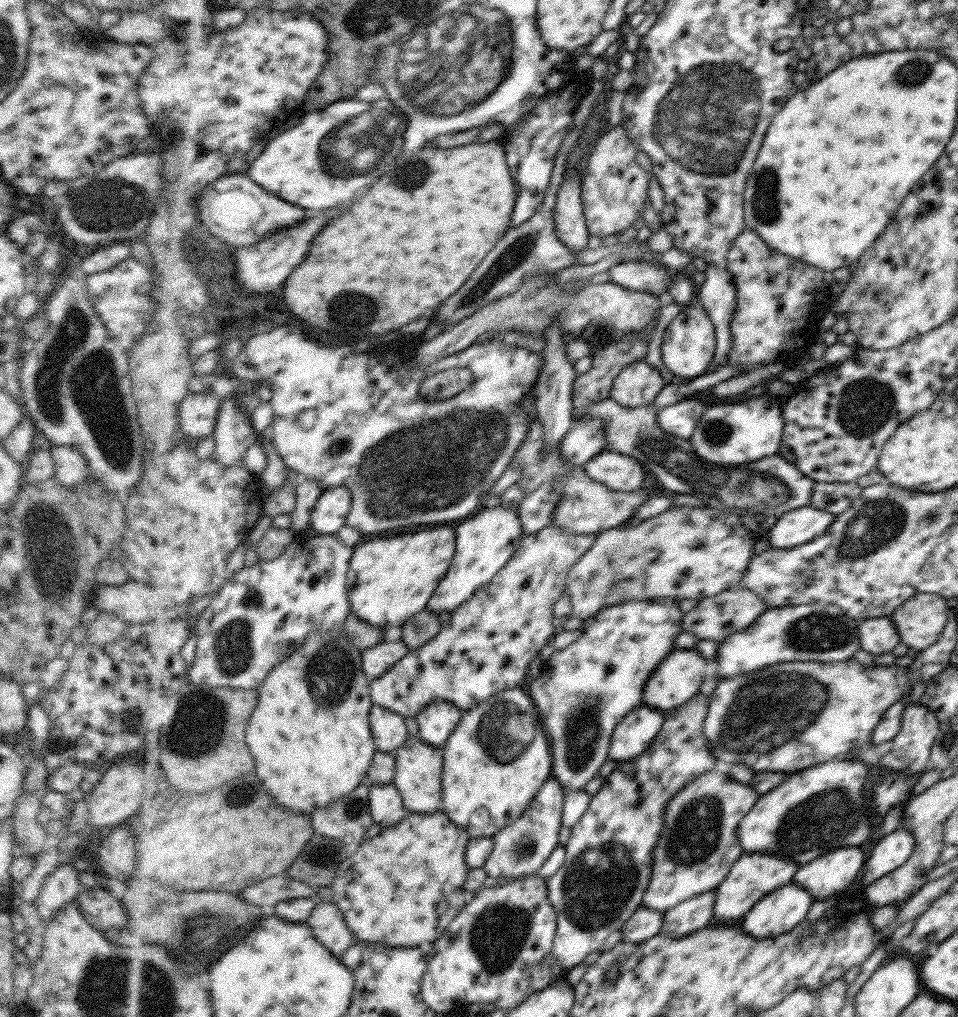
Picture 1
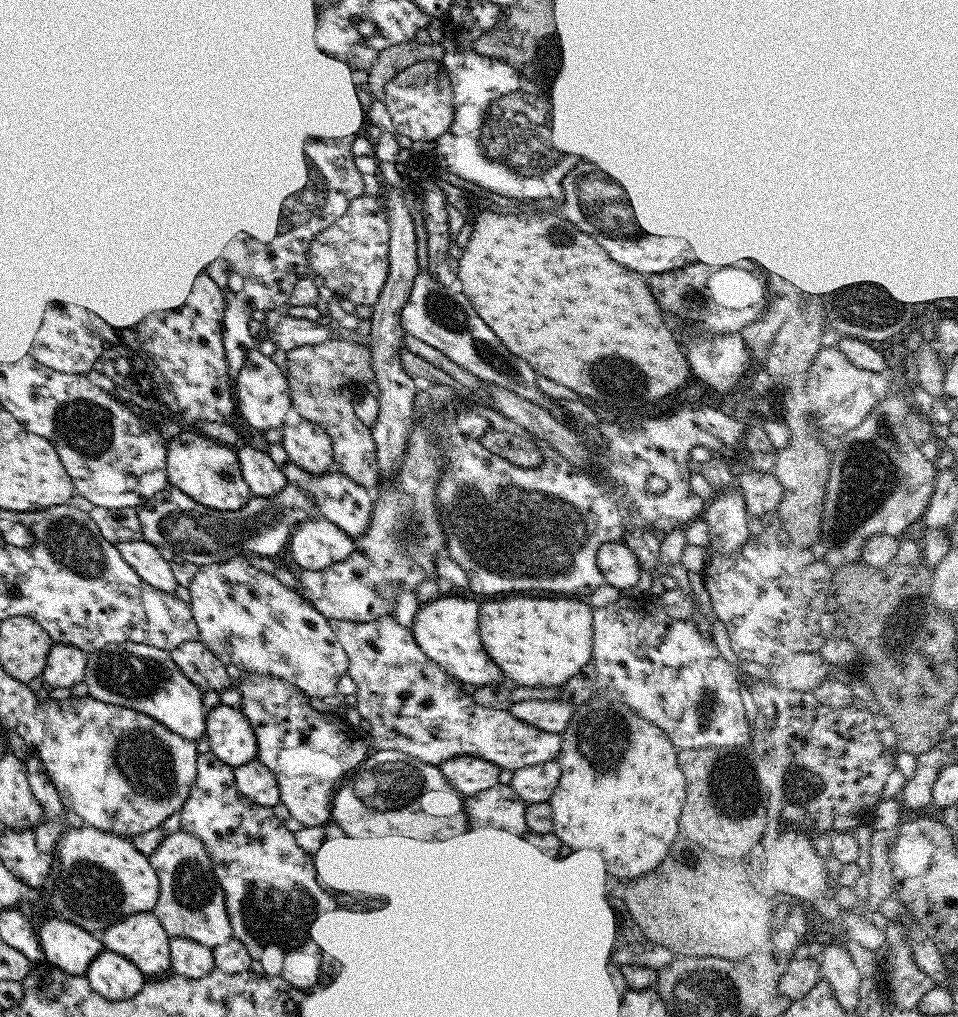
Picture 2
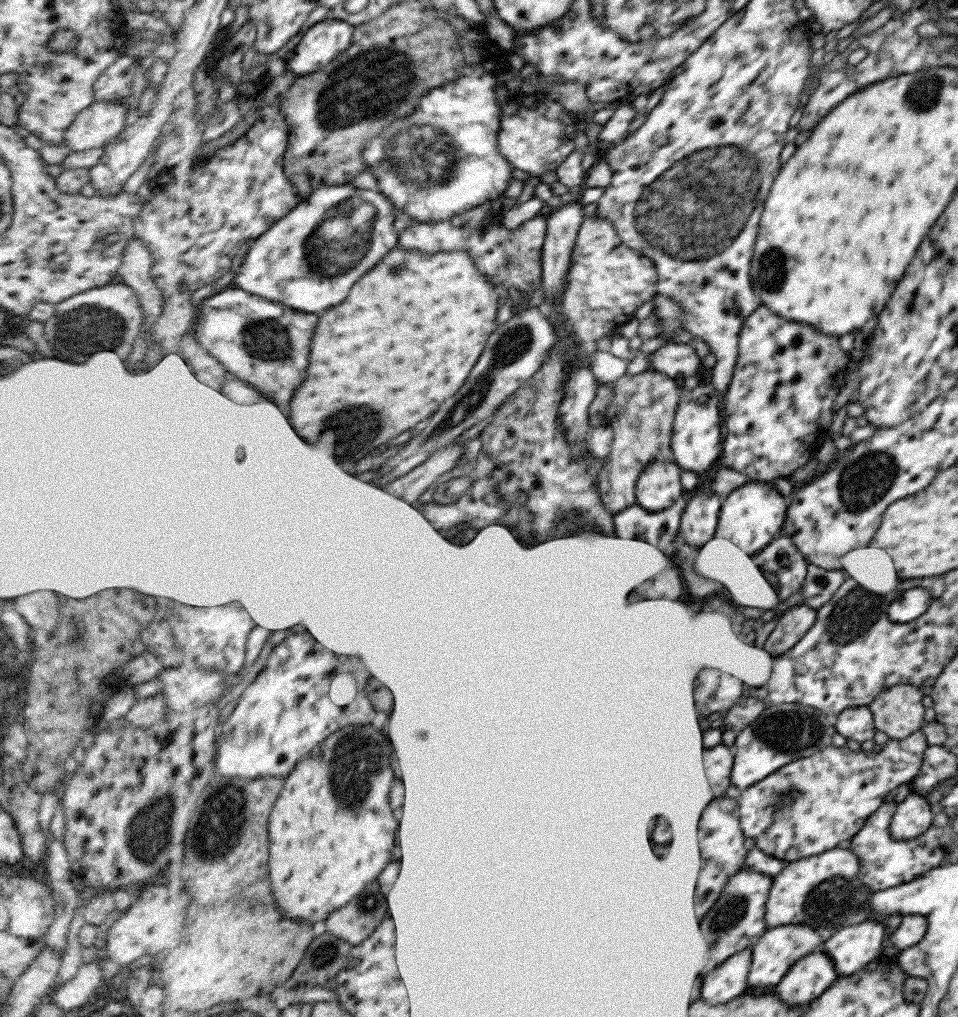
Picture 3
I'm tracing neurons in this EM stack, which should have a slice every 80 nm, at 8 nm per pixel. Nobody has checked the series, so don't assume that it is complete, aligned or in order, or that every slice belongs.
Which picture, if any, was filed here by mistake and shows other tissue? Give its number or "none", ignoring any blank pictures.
none

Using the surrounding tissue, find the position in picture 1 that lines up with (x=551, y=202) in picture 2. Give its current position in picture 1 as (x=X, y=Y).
(x=421, y=138)

